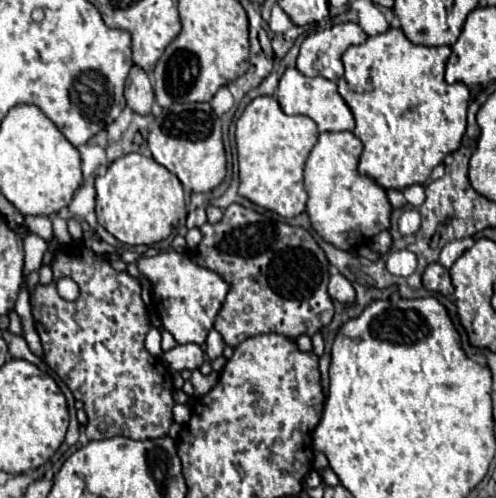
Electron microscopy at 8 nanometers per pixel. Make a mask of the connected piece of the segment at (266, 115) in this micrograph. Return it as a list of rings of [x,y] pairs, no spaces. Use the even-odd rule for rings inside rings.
[[[274,96],[254,98],[236,122],[240,188],[238,192],[252,204],[272,210],[284,218],[306,210],[306,190],[302,184],[304,162],[318,140],[318,128],[308,116],[288,116]]]

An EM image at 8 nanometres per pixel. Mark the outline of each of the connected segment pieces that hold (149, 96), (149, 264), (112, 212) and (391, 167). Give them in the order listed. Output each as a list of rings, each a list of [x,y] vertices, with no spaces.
[[[132,66],[126,80],[126,104],[138,114],[150,114],[154,104],[154,90],[148,74],[140,66]]]
[[[164,252],[152,258],[140,258],[138,270],[152,284],[152,306],[158,314],[162,328],[168,330],[178,344],[198,344],[206,342],[208,332],[214,328],[214,320],[230,292],[230,284],[218,274],[204,266],[198,266],[186,254]]]
[[[124,154],[108,166],[104,176],[96,176],[98,224],[102,224],[124,244],[148,246],[166,240],[186,215],[185,195],[180,180],[148,156]]]
[[[390,28],[384,34],[370,36],[364,44],[350,46],[342,56],[344,76],[338,80],[338,92],[354,114],[354,136],[364,144],[358,172],[372,178],[384,190],[404,190],[412,184],[424,184],[432,168],[442,164],[444,156],[460,146],[466,130],[470,90],[462,82],[448,84],[444,80],[444,68],[450,52],[450,46],[416,46],[400,28]]]

